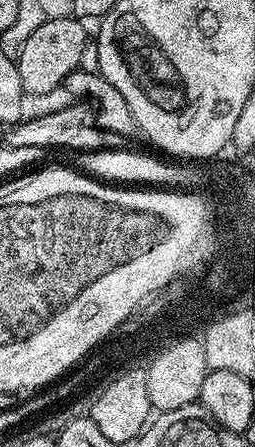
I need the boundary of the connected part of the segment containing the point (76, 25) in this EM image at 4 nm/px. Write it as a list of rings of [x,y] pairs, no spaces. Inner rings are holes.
[[[73,16],[45,18],[37,28],[29,30],[16,58],[19,82],[27,96],[46,95],[81,66],[84,52],[90,49],[90,33],[88,37],[84,25],[83,20]]]

